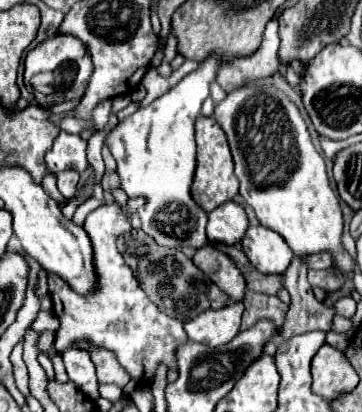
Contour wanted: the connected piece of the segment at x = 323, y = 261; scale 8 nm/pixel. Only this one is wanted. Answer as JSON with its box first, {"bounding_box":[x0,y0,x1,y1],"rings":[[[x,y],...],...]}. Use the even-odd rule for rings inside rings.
{"bounding_box":[305,252,332,270],"rings":[[[326,252],[309,256],[305,260],[308,269],[314,269],[314,270],[329,269],[330,262],[332,266],[332,258],[330,254]]]}

